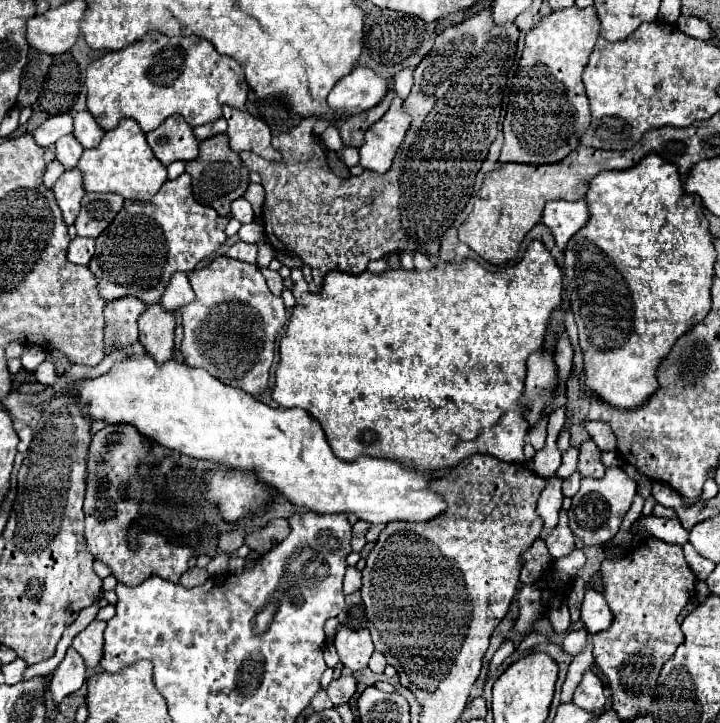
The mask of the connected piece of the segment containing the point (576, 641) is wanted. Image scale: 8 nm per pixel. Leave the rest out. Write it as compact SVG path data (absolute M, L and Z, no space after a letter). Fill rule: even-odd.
M584 630L568 632L566 638L564 638L564 642L562 642L562 646L564 646L564 652L568 652L568 654L572 654L572 656L580 654L582 648L586 646L586 632L584 632Z

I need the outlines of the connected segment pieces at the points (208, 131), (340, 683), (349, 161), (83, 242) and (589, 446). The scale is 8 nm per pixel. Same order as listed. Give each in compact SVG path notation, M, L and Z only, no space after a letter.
M220 118L220 120L216 120L216 122L208 122L208 124L202 124L202 126L198 126L198 128L194 128L194 136L198 138L198 140L206 140L206 138L212 138L212 136L216 136L216 134L222 134L222 132L226 132L226 120L224 118Z
M340 676L338 680L330 682L326 692L334 706L350 704L350 700L356 696L356 680L352 676Z
M343 146L342 147L342 162L351 168L359 163L359 153L357 148Z
M74 238L68 248L68 260L72 264L88 266L94 254L94 238Z
M588 440L580 446L580 460L578 460L578 472L582 476L594 476L594 478L602 478L602 474L606 472L606 466L600 460L600 450L598 446Z

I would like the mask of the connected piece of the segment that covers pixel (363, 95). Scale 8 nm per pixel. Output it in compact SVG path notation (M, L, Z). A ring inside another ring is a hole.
M358 66L332 88L328 94L328 104L332 110L354 116L378 106L384 100L388 88L390 82L386 78L378 76L370 68Z

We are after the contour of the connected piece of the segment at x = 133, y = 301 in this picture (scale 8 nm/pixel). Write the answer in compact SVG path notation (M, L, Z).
M116 298L108 302L106 316L106 352L110 354L114 348L128 346L138 340L138 316L144 312L144 302L140 298Z

